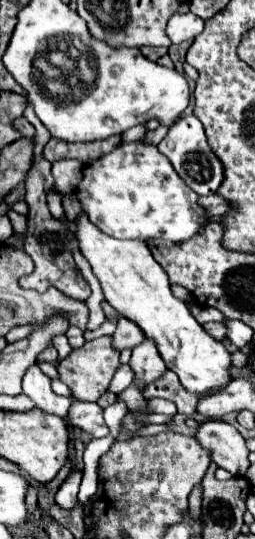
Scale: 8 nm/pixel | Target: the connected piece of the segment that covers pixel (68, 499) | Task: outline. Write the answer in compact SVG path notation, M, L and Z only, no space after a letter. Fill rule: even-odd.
M76 471L76 473L72 473L72 475L60 485L60 489L58 489L58 493L56 493L56 499L54 499L60 509L70 511L70 509L76 507L76 503L78 503L80 479L82 479L82 473Z

